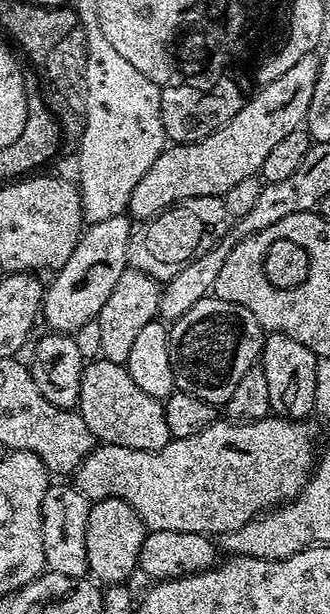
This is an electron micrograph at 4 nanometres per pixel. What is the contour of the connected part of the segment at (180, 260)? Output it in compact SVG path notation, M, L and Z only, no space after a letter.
M220 196L186 199L173 207L168 207L159 215L140 222L132 230L129 248L130 266L160 281L172 279L185 264L214 247L228 230L227 204Z

